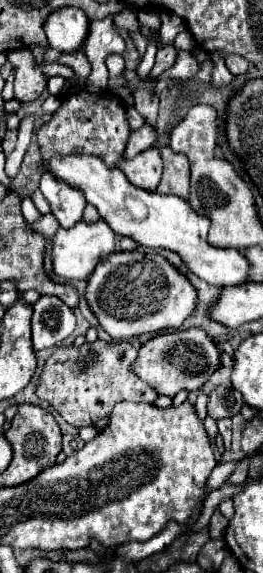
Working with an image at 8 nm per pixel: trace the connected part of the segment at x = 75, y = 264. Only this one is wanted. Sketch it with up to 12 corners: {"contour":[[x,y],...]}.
{"contour":[[105,221],[57,229],[53,271],[63,279],[89,279],[115,251]]}

